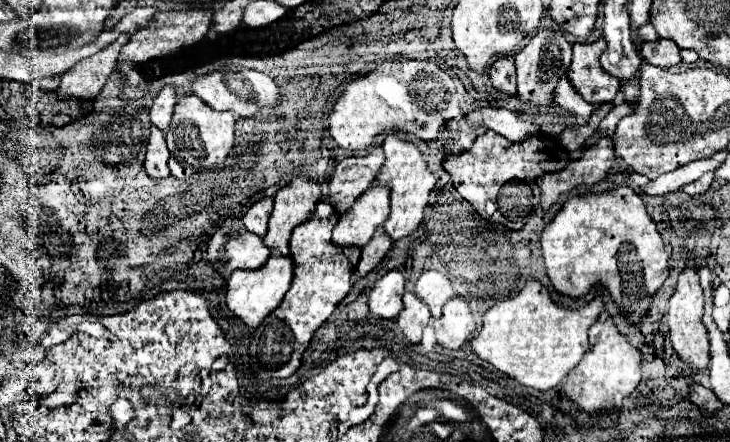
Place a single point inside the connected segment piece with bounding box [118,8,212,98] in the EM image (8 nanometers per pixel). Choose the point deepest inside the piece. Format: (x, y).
(169, 31)

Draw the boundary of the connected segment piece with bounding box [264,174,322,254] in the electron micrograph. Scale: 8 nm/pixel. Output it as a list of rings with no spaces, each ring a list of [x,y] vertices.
[[[298,174],[274,196],[274,210],[268,220],[268,232],[264,244],[278,248],[280,254],[288,254],[288,238],[296,224],[302,224],[314,210],[322,196],[322,188],[306,174]]]

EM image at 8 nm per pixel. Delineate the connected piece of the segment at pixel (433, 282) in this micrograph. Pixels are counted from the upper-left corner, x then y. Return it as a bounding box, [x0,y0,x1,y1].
[414,270,454,318]

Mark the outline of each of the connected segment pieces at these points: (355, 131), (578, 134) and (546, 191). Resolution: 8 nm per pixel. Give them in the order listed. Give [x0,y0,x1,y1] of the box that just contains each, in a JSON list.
[[328,60,462,150],[558,102,612,152],[536,138,616,210]]

